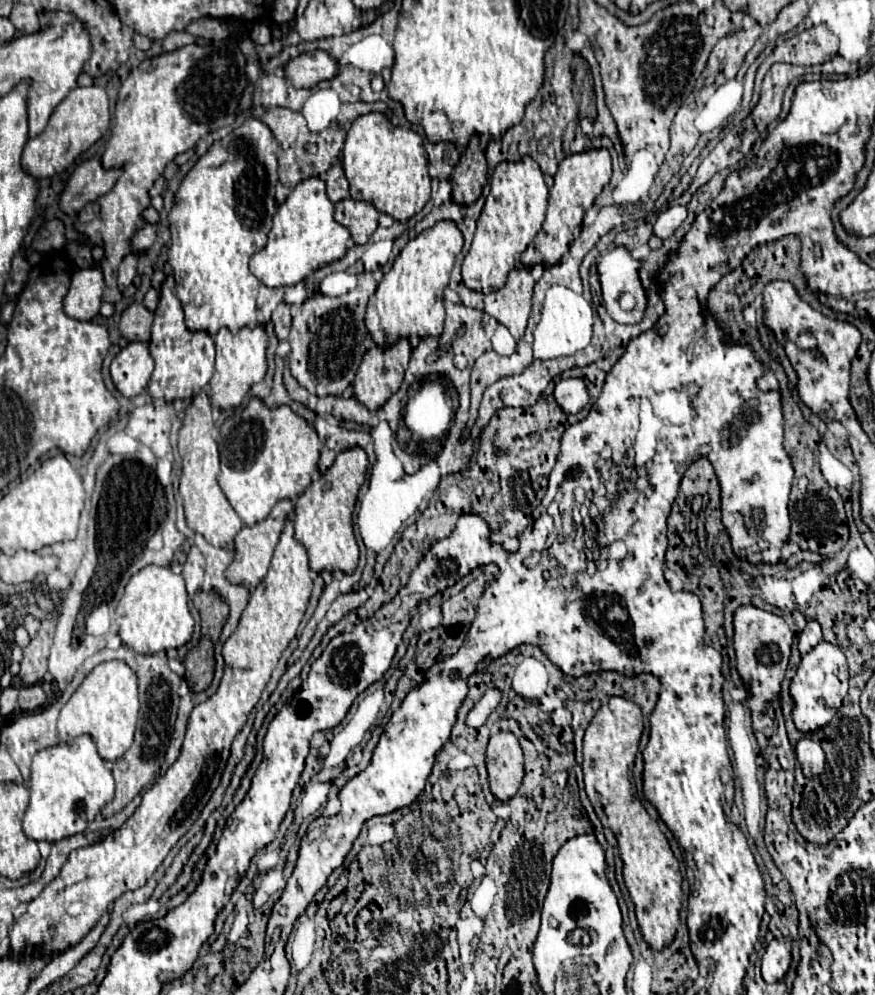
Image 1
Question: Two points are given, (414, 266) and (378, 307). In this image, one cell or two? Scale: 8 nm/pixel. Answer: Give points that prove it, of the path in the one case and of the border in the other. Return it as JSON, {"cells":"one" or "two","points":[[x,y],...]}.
{"cells":"one","points":[[402,298],[382,313]]}

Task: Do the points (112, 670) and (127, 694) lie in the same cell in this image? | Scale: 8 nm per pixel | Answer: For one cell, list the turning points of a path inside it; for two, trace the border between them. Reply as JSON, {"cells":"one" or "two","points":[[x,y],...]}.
{"cells":"one","points":[[113,686]]}

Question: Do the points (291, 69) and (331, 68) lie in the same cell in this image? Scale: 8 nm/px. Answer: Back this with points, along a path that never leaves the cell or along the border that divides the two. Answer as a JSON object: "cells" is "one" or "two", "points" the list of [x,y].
{"cells":"one","points":[[328,64]]}

